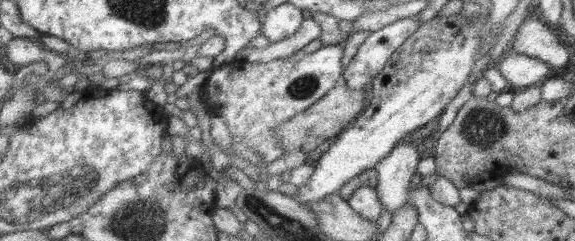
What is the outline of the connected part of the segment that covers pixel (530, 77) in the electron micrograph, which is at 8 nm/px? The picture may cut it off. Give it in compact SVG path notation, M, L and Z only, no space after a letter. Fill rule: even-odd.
M515 52L505 55L498 71L514 90L539 84L554 72L545 62Z

